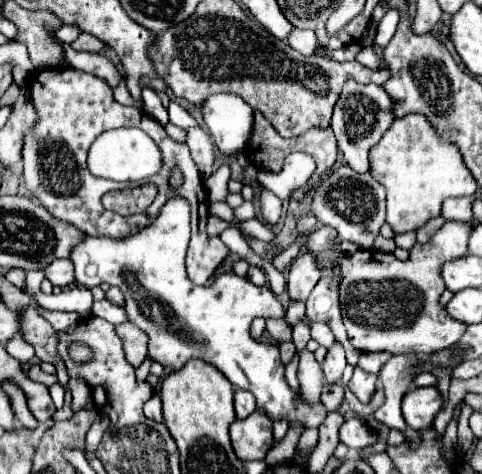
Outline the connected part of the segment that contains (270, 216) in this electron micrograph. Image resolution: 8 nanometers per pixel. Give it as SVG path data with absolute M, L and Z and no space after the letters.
M260 185L258 199L260 199L260 211L262 211L264 221L274 227L282 215L282 199L278 199L272 191L266 191L266 187L262 187L262 185Z

